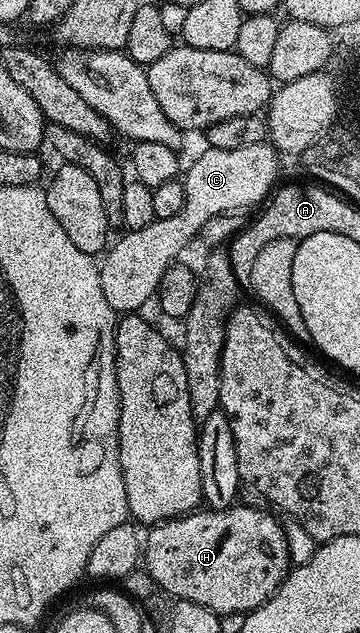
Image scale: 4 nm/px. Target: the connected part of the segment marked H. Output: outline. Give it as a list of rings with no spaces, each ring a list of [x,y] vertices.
[[[227,507],[224,511],[199,509],[177,519],[164,519],[146,532],[145,546],[141,559],[147,563],[151,579],[163,591],[168,591],[175,599],[193,601],[205,605],[205,609],[222,617],[229,613],[250,613],[265,601],[283,584],[283,579],[292,566],[289,545],[287,544],[284,524],[270,515],[270,510],[262,511],[259,507]]]

